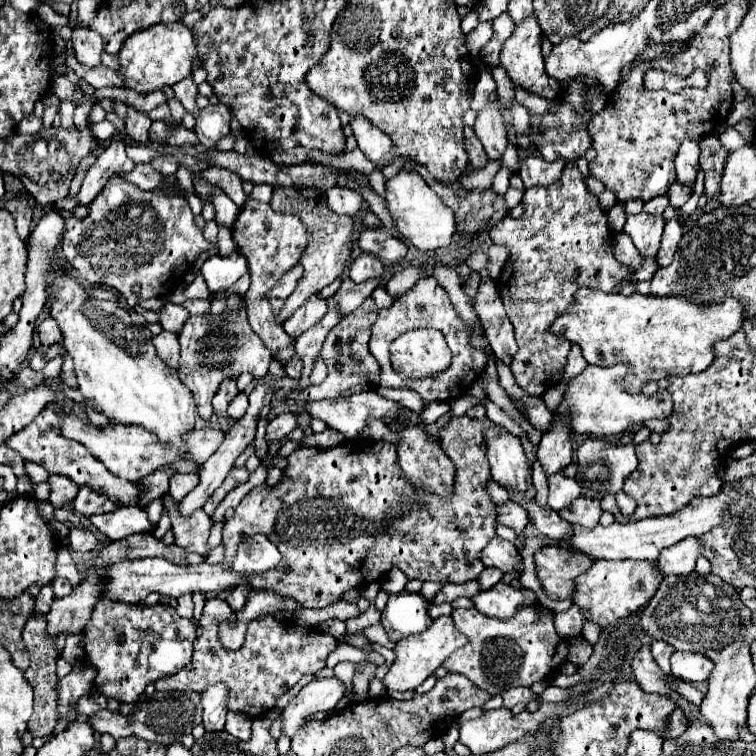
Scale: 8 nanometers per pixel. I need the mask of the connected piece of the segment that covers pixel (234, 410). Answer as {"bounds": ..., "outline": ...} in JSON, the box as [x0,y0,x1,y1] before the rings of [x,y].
{"bounds":[228,392,248,420],"outline":[[[240,392],[228,406],[228,416],[232,420],[240,420],[240,416],[244,416],[244,412],[248,410],[248,396],[244,392]]]}

